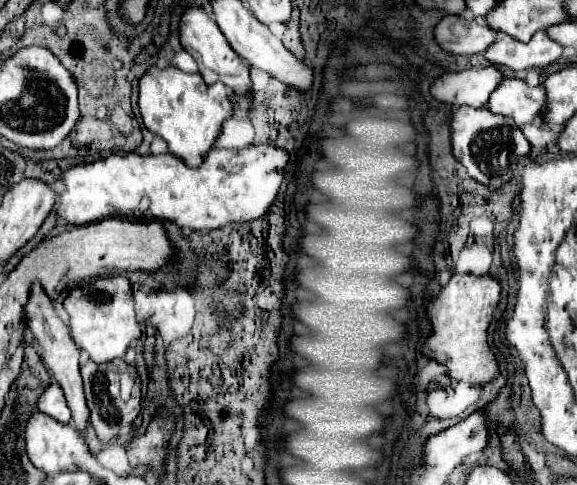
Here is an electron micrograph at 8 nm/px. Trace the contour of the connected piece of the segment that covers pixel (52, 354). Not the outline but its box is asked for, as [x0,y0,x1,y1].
[26,284,90,436]

